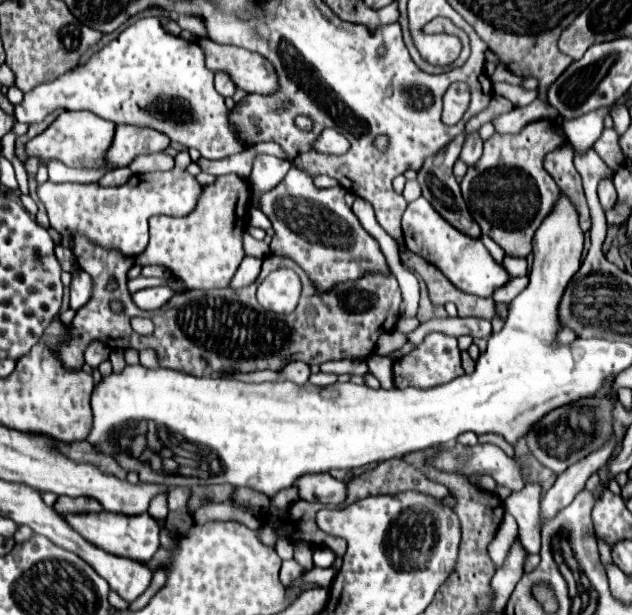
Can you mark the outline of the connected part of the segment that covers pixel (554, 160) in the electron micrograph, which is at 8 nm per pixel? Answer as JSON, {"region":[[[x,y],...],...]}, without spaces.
{"region":[[[566,142],[564,148],[556,148],[556,152],[550,152],[546,156],[544,168],[556,180],[558,188],[576,204],[576,208],[580,212],[580,226],[584,232],[588,232],[590,230],[590,210],[588,210],[586,198],[584,198],[580,174],[576,172],[576,168],[572,164],[572,154],[574,154],[572,144]]]}

